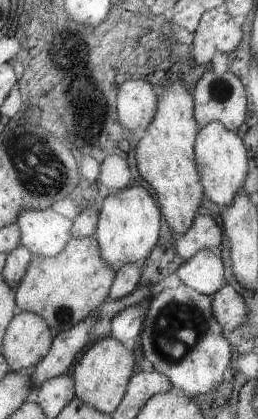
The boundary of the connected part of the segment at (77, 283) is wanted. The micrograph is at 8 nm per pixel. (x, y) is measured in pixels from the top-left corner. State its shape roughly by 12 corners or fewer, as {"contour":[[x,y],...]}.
{"contour":[[84,210],[56,258],[32,258],[18,308],[56,334],[108,302],[116,270]]}

